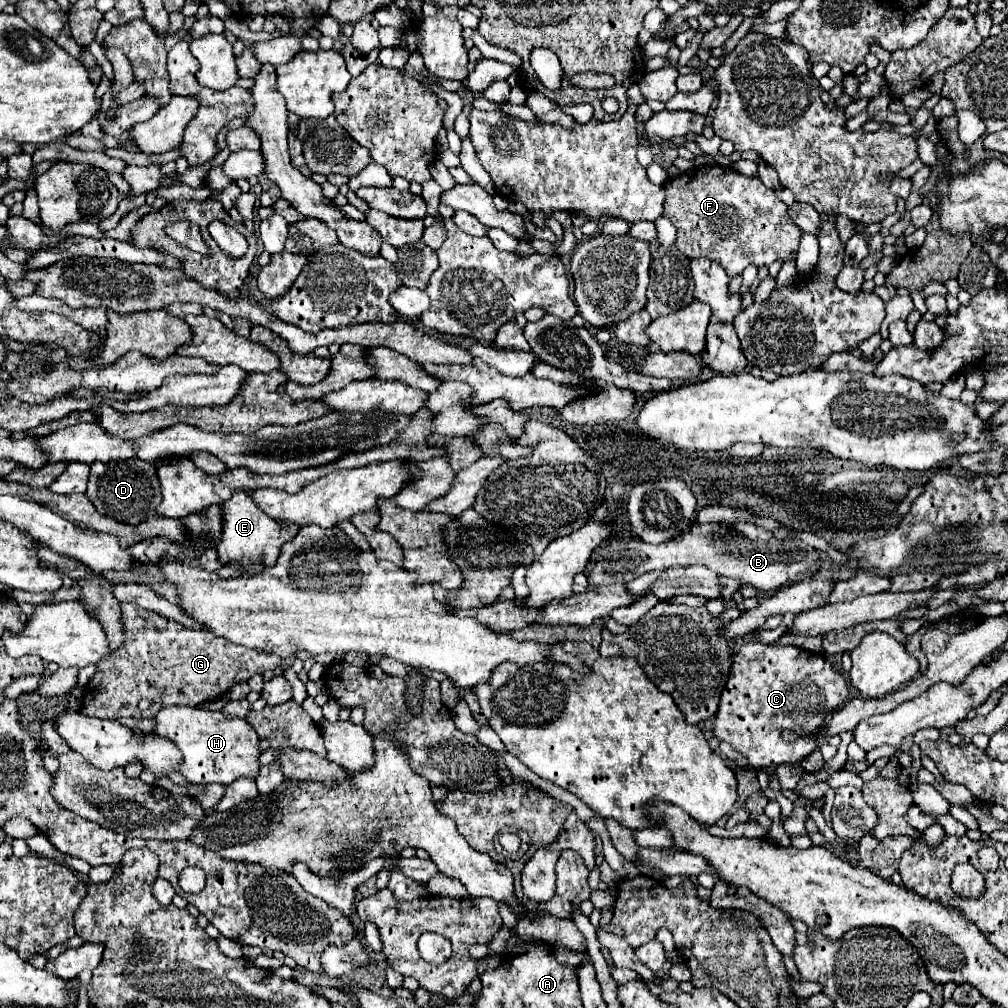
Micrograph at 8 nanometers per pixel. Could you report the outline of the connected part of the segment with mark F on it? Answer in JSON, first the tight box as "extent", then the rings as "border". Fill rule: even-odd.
{"extent":[664,166,802,278],"border":[[[702,166],[664,182],[664,214],[678,230],[676,248],[686,258],[710,258],[722,264],[730,278],[746,266],[770,266],[774,260],[788,262],[800,246],[802,232],[792,224],[788,206],[776,198],[758,178],[738,174],[734,168]]]}

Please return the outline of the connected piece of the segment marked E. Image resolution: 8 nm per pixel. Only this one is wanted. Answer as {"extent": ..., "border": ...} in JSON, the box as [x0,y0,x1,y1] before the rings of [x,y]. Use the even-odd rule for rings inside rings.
{"extent":[218,490,298,574],"border":[[[236,490],[230,500],[224,502],[224,528],[222,528],[222,540],[218,544],[218,560],[222,564],[228,564],[232,568],[238,568],[240,574],[250,574],[248,566],[260,566],[262,570],[272,568],[276,564],[280,546],[292,540],[296,536],[298,528],[294,524],[280,524],[272,520],[268,514],[264,514],[250,496],[246,496],[246,490]]]}

